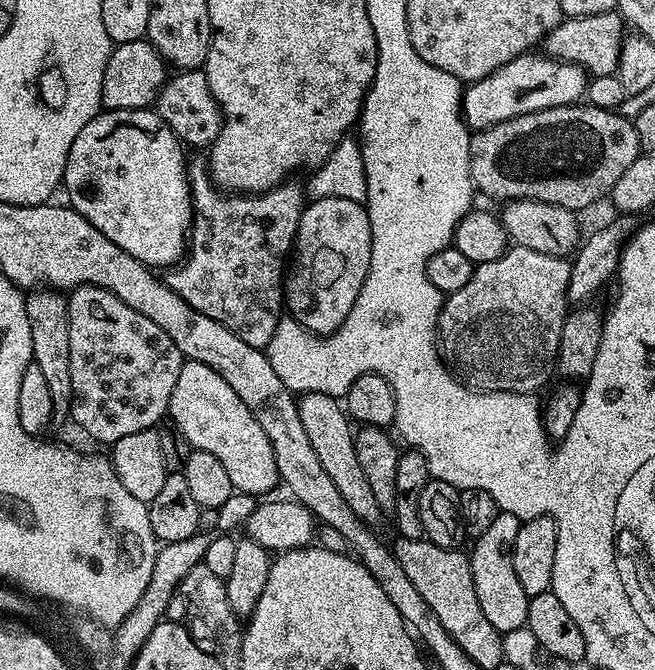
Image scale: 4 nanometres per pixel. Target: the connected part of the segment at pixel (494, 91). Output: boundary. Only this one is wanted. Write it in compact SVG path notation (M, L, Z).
M525 54L514 58L510 62L506 62L506 66L494 70L494 74L481 80L473 80L463 89L462 115L470 129L489 128L492 124L506 122L510 118L518 118L522 114L534 114L538 110L574 104L585 95L590 77L584 69L565 60L554 60L547 54L536 55Z

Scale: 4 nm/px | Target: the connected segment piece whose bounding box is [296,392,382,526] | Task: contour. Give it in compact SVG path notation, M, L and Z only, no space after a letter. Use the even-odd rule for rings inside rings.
M305 392L297 399L296 405L298 415L302 417L302 427L310 437L310 446L314 446L314 454L318 454L326 474L330 474L334 486L338 486L342 498L346 498L350 510L358 514L362 523L376 526L382 515L382 509L374 494L370 494L370 482L366 482L366 473L362 471L362 465L358 462L354 424L343 403L330 394Z

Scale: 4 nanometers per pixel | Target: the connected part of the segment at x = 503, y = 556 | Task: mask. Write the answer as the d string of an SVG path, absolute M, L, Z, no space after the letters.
M500 512L490 522L489 528L482 530L480 536L475 537L476 544L470 551L472 562L472 573L474 574L474 594L478 594L478 606L482 606L482 614L486 614L486 622L494 626L501 634L510 630L518 630L525 627L528 622L528 601L530 597L526 590L522 590L522 585L518 582L518 577L514 575L514 562L512 561L512 551L514 550L514 538L518 538L518 530L522 521L514 514Z

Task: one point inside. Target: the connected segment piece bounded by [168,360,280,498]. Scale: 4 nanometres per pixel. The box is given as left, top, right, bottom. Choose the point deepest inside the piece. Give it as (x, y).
(213, 418)

